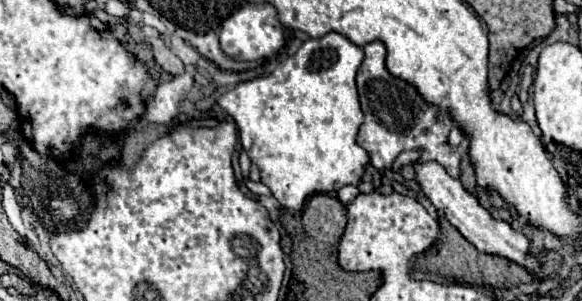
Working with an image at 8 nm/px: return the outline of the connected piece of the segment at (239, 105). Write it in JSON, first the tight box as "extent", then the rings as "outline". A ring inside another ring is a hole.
{"extent":[219,32,369,210],"outline":[[[329,32],[327,36],[319,38],[319,40],[307,40],[303,42],[303,46],[293,54],[289,56],[281,68],[277,68],[273,74],[269,76],[263,76],[263,78],[255,78],[255,80],[249,80],[249,82],[241,82],[237,84],[233,90],[225,92],[221,98],[219,98],[219,106],[235,120],[237,124],[237,130],[239,130],[239,140],[241,140],[241,146],[245,148],[245,152],[249,154],[251,162],[259,168],[261,172],[261,182],[265,186],[269,186],[271,194],[277,198],[277,202],[281,206],[285,206],[287,210],[301,210],[305,200],[315,192],[315,194],[329,194],[329,192],[337,192],[339,188],[347,186],[347,184],[353,184],[357,186],[361,182],[361,178],[365,176],[365,168],[369,164],[369,154],[357,144],[357,132],[359,132],[359,126],[363,124],[363,112],[361,112],[361,106],[359,106],[359,96],[357,96],[357,88],[355,88],[355,74],[357,74],[357,68],[359,64],[363,62],[363,50],[359,46],[355,46],[353,42],[349,42],[345,36],[337,34],[337,32]]]}

